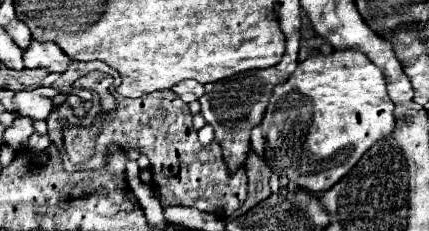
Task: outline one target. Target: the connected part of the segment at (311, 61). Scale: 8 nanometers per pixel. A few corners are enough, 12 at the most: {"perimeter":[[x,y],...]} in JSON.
{"perimeter":[[363,52],[317,53],[275,88],[269,168],[315,194],[395,130]]}

